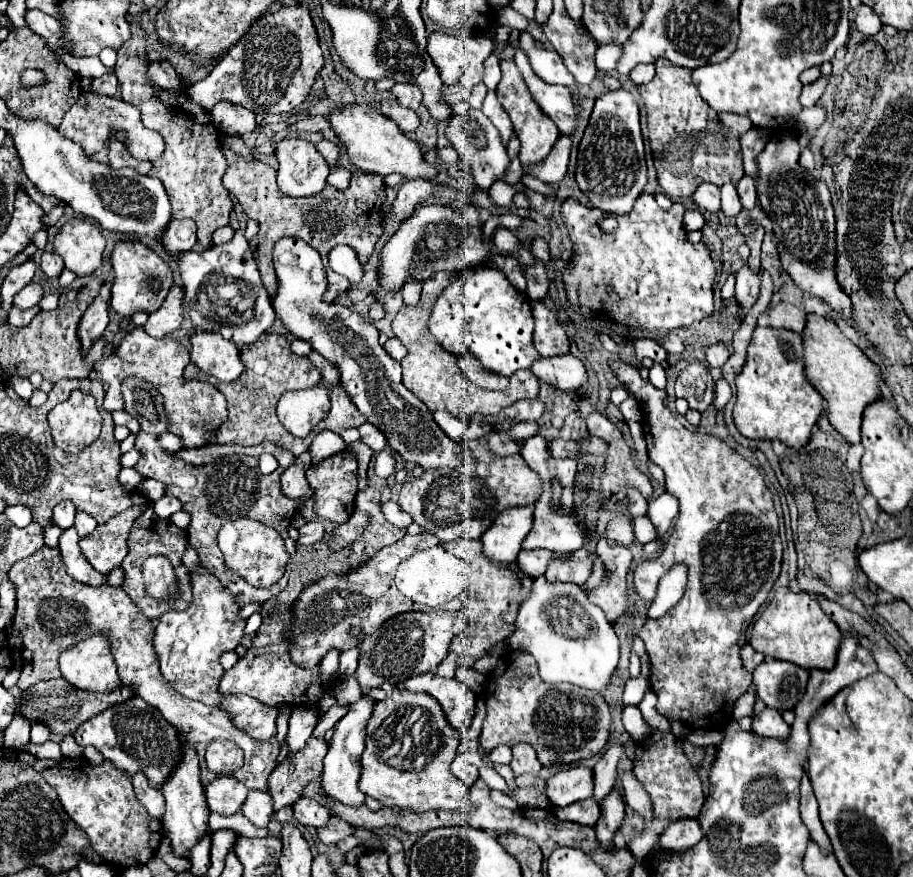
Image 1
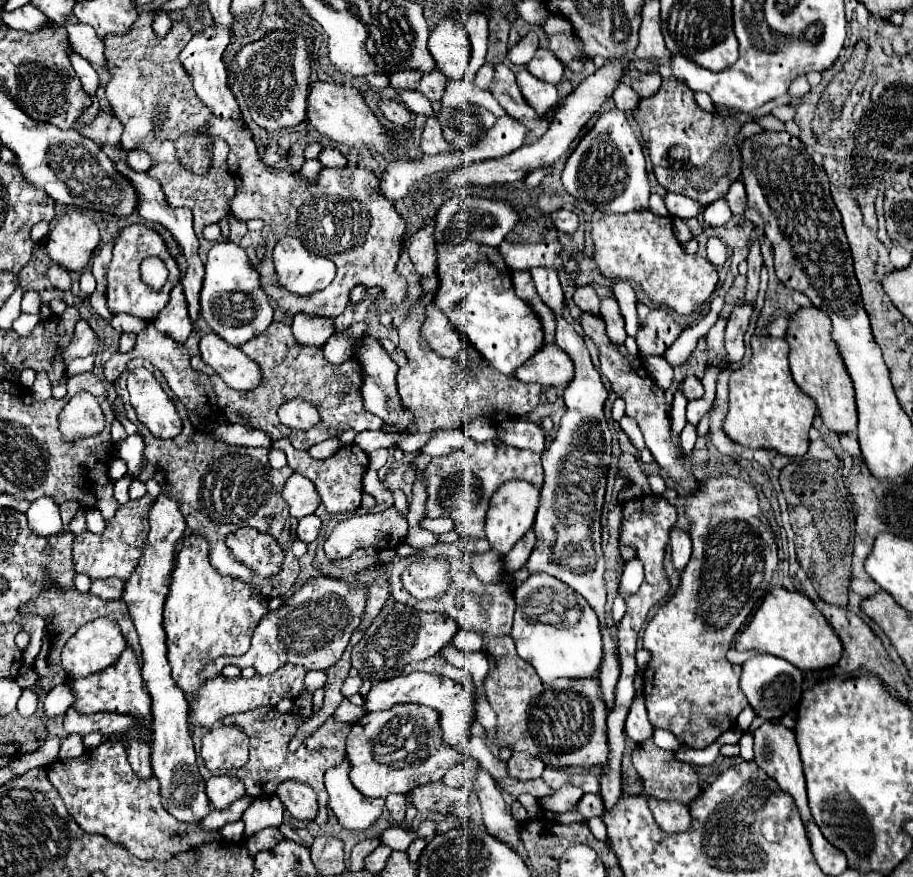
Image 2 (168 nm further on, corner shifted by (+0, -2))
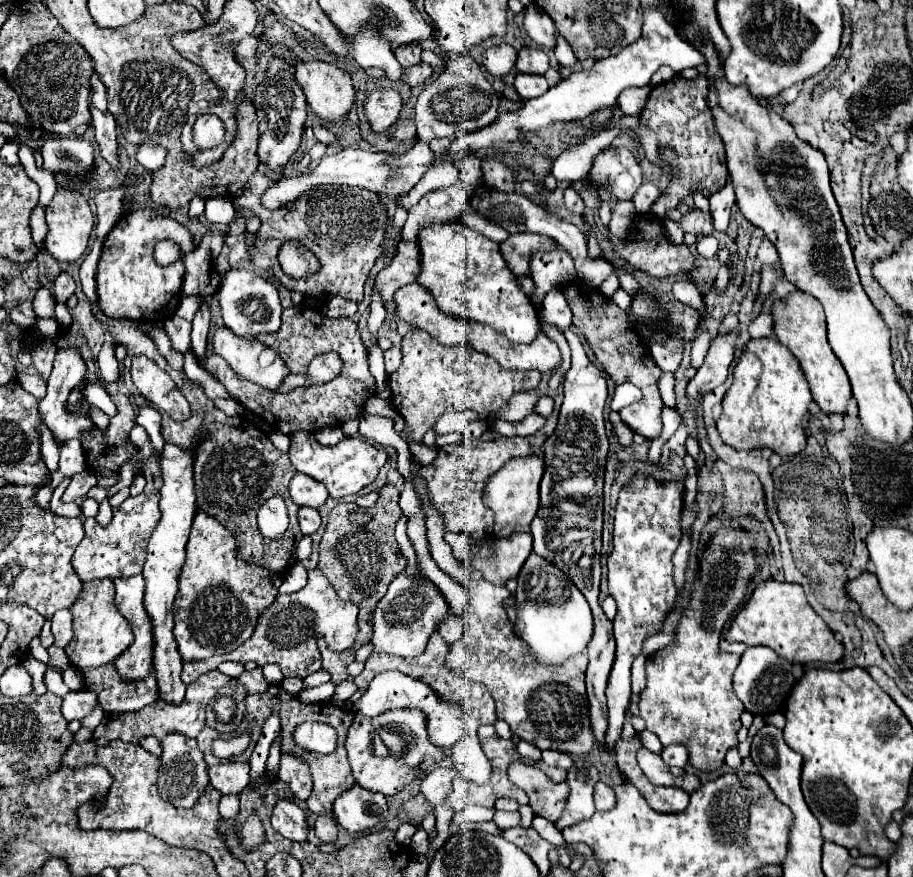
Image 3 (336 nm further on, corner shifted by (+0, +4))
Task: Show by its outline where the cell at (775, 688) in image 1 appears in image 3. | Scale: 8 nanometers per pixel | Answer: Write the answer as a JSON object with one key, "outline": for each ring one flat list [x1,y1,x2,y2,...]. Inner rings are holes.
{"outline":[[767,646,747,648,733,676,733,690,737,698,743,702,745,710,753,714,763,714,763,716,769,716,773,712,783,712,793,686,795,686,795,678,791,674,791,662,777,656]]}

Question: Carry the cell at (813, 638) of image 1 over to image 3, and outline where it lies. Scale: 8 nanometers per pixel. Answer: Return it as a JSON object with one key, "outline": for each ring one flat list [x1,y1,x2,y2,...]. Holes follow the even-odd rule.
{"outline":[[777,580,759,582,747,604,739,610,729,630,725,632,727,642,743,642,747,646,769,646,779,656,809,664,809,662,835,662,843,656,843,644,835,640,821,616,809,606,805,592,799,584,787,584]]}

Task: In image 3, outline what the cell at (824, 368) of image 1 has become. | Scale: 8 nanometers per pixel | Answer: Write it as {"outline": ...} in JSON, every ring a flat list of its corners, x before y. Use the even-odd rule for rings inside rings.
{"outline":[[795,290,787,298,777,298,773,302,771,316,773,316,775,338,797,356,797,360,799,360,799,364,809,380,813,400,819,404,819,408,825,414,845,412,847,402,853,396,851,384,849,384,849,378,845,374,845,368,839,364,839,358,833,354,831,346,827,342,825,312,823,312,823,306,819,304,819,300,815,300,813,296,809,296,805,292]]}

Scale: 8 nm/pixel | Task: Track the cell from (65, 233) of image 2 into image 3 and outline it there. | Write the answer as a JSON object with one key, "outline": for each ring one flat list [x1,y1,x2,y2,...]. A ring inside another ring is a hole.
{"outline":[[57,188,51,204,47,206,47,226,49,232,43,240,43,248,59,262,75,262,83,256,87,242,89,242,89,234,93,228,93,214,91,208,87,204,87,198,71,188]]}

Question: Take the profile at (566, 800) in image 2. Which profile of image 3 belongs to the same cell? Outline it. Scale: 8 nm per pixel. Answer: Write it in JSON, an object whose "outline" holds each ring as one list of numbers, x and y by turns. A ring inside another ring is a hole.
{"outline":[[521,760,511,762,507,770,509,780,527,796,533,812,549,822,557,822,567,800,567,782,551,782,537,766,525,766]]}

